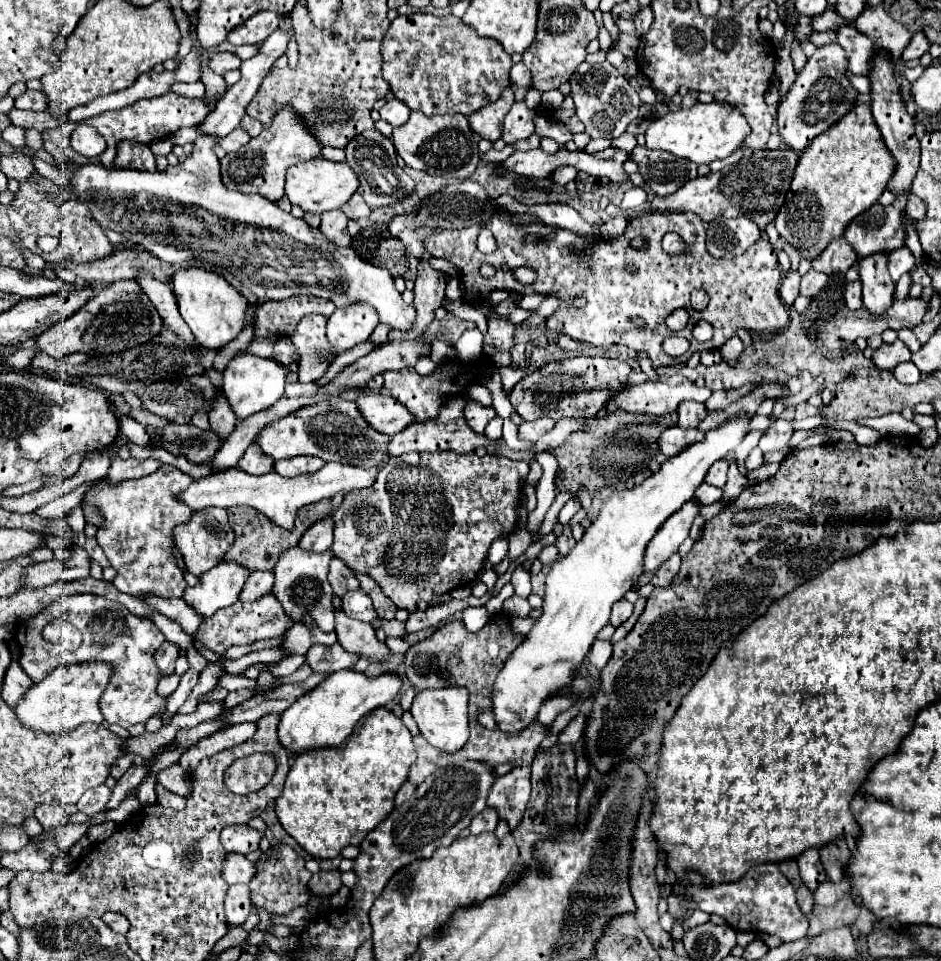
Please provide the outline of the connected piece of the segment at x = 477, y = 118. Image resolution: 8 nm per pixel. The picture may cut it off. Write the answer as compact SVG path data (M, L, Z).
M507 87L495 103L491 103L491 105L487 105L487 107L483 107L467 117L471 129L487 141L497 141L501 137L501 131L503 131L503 117L511 109L513 101L515 101L513 89Z

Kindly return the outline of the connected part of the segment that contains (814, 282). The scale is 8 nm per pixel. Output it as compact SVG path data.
M809 271L807 275L801 277L801 287L799 287L799 293L801 295L809 295L809 297L815 297L825 285L827 285L829 277L825 273L817 273L817 271Z

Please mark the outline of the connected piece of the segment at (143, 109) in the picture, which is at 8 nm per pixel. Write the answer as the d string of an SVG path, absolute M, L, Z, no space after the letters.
M165 93L165 95L153 97L153 99L135 101L133 105L117 109L117 111L107 111L107 113L89 117L85 123L93 125L103 135L103 139L107 143L107 149L97 157L97 161L101 165L113 165L113 159L115 159L115 153L117 153L117 143L121 139L151 143L155 139L161 139L165 135L175 133L179 127L199 125L199 121L203 121L203 117L207 117L207 113L209 113L209 107L205 103L205 97L203 99L189 99L189 97L183 97L183 95L177 95L177 93Z

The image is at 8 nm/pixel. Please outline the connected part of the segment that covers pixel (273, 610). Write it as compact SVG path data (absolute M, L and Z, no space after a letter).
M273 593L263 595L261 599L247 603L247 601L237 601L229 607L231 613L219 611L213 617L209 617L207 621L203 621L199 625L199 629L195 631L193 639L197 643L201 643L205 649L211 649L213 653L225 653L227 647L231 645L253 645L259 639L273 639L273 637L281 637L287 629L291 629L295 623L303 623L307 627L315 627L315 621L309 615L303 615L299 619L293 619L291 615L285 613L283 605L277 601L277 597Z

